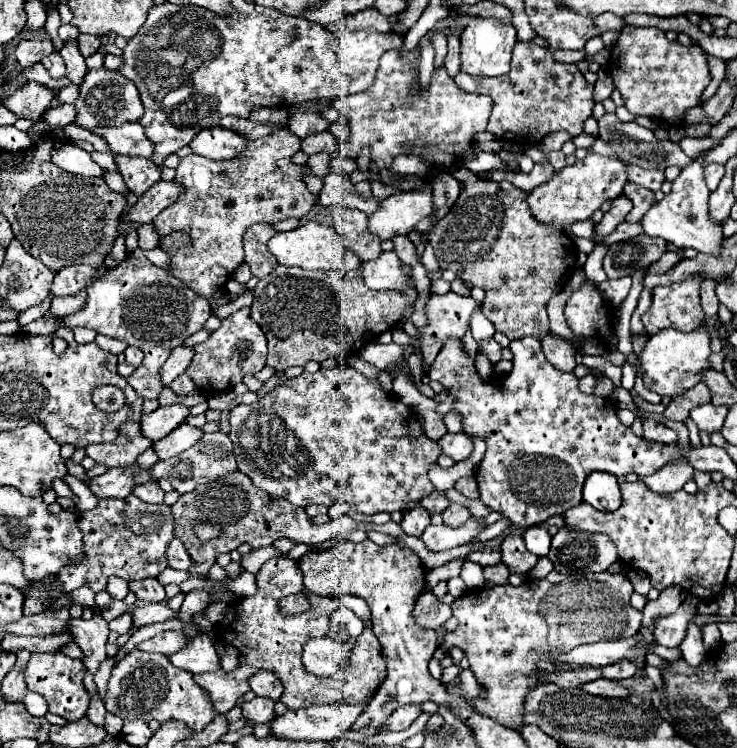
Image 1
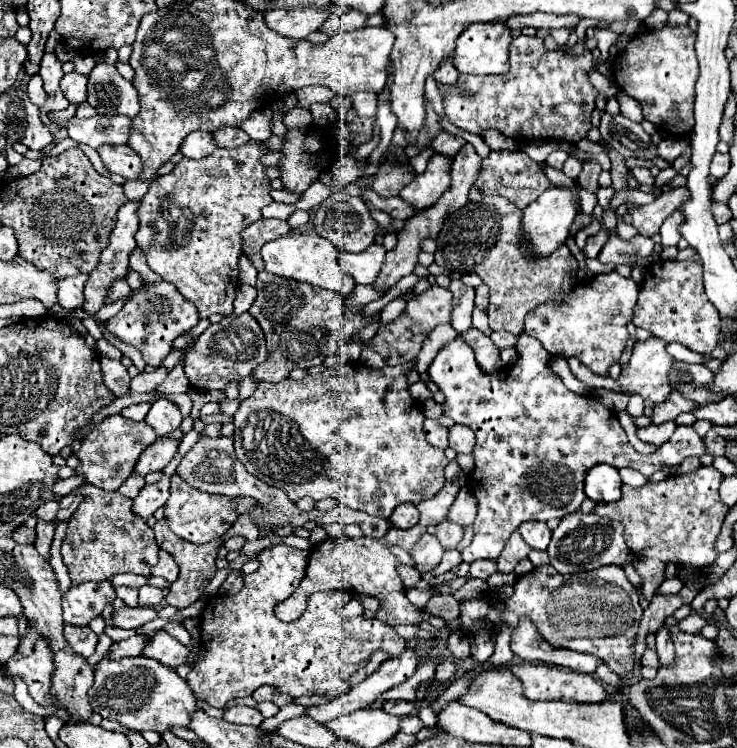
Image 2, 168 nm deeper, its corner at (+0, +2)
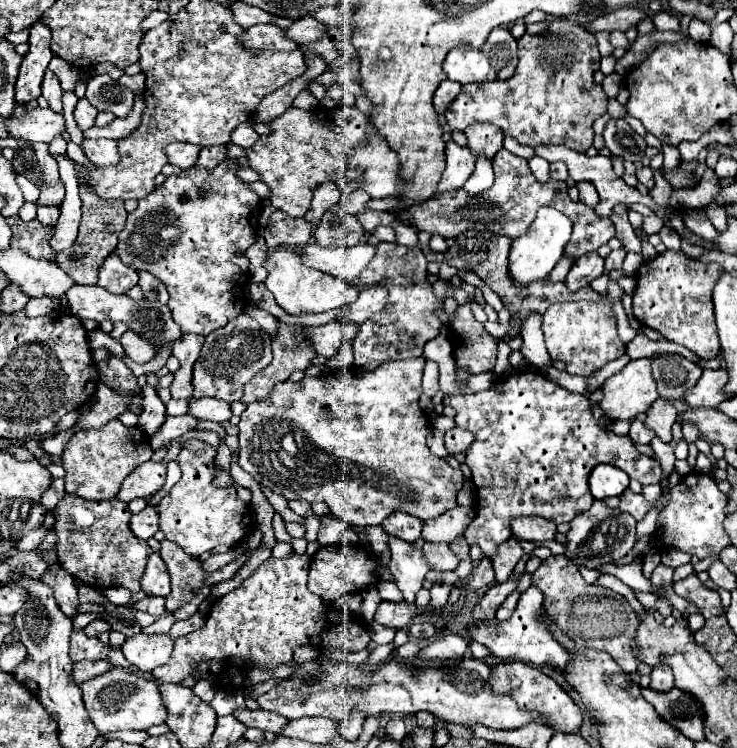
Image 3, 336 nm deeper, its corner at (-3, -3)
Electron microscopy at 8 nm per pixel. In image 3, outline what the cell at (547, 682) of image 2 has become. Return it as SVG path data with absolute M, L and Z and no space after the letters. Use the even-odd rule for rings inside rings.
M498 662L492 664L492 690L496 694L510 694L520 708L528 708L528 710L538 710L546 716L550 716L550 724L560 730L560 732L576 732L582 724L582 708L562 690L562 686L542 674L538 668L524 664L524 662Z

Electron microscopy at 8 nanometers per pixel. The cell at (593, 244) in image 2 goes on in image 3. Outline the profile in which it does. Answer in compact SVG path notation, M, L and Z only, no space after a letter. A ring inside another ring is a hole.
M588 252L586 256L580 256L574 262L574 266L566 276L566 284L570 290L578 290L588 286L594 278L602 276L602 272L604 272L604 258L598 252Z

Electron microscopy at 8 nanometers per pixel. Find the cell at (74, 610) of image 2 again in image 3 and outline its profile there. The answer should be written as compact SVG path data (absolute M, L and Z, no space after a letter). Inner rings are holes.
M54 564L54 566L42 576L42 580L54 588L54 598L58 600L60 610L62 610L68 618L76 618L76 616L78 616L80 600L78 600L78 588L74 586L72 576L66 574L66 572L60 568L60 564Z

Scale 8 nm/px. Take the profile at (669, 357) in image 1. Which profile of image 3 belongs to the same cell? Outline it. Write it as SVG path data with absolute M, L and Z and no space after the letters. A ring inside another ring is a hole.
M652 358L630 360L618 374L608 378L602 386L604 400L600 402L604 414L612 420L628 420L646 412L658 400L658 388L652 376Z

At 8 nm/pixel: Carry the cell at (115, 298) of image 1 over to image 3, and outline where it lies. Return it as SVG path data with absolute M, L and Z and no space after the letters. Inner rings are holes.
M126 330L120 338L120 344L124 352L134 360L134 362L150 362L156 356L156 346L150 344L148 340L142 340L136 332Z

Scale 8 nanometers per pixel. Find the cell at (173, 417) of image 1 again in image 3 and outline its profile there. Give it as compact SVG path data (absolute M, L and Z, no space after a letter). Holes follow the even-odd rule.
M166 414L164 418L166 418L164 424L156 430L156 434L149 440L154 450L162 447L162 442L178 438L178 436L184 436L188 430L196 428L196 418L190 416L190 414L184 414L184 416L170 416L170 414Z

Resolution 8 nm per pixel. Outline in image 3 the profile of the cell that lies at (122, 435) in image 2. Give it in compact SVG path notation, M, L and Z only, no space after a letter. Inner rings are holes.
M110 420L102 428L76 432L64 448L62 462L66 470L66 492L86 500L110 500L118 496L122 480L142 462L150 460L154 450L148 436L138 426L124 426L120 420Z

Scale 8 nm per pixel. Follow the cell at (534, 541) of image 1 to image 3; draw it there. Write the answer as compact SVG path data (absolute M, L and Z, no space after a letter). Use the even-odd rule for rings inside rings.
M536 516L530 518L516 518L512 520L512 534L518 540L528 540L536 544L554 542L556 536L556 524L550 520L542 520Z

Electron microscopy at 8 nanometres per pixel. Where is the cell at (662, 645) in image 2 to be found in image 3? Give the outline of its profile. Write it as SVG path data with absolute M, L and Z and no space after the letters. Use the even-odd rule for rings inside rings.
M664 660L654 666L650 678L652 678L650 688L658 690L658 692L666 692L666 690L670 690L674 686L674 674L670 672L670 666Z

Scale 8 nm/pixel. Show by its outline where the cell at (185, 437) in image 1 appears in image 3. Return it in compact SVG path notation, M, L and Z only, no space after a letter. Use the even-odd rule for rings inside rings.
M142 462L140 468L130 472L122 482L118 492L118 500L130 502L134 498L148 498L152 496L166 480L166 462Z

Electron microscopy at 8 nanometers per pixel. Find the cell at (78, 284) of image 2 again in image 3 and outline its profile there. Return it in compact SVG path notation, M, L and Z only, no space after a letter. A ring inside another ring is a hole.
M98 284L94 286L72 286L66 292L66 298L72 306L72 314L78 316L80 320L96 320L96 322L104 322L104 320L112 320L112 322L124 322L130 330L138 332L140 336L144 336L146 340L154 342L158 346L158 350L170 342L170 340L178 340L180 334L180 326L172 320L170 308L160 304L160 302L148 302L148 300L130 300L128 296L116 296L112 292L102 290Z

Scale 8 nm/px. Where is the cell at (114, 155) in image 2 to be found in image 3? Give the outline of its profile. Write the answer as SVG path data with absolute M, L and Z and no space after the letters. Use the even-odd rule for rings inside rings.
M84 140L82 150L96 166L106 168L106 166L118 164L118 144L116 144L116 140Z

